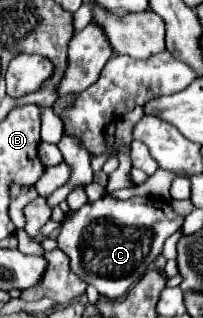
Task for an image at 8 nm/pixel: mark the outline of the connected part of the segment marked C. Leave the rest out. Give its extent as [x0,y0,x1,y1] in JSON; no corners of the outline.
[58,197,184,299]

